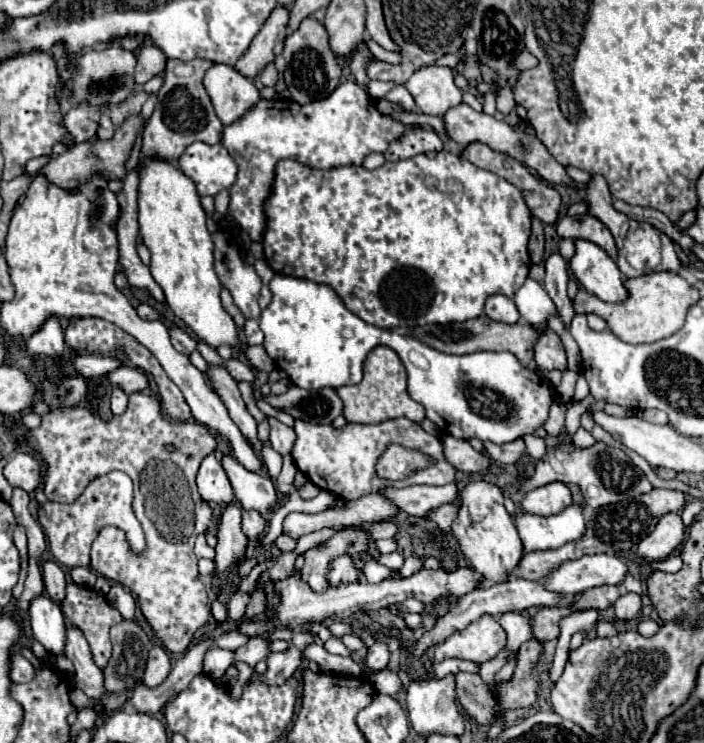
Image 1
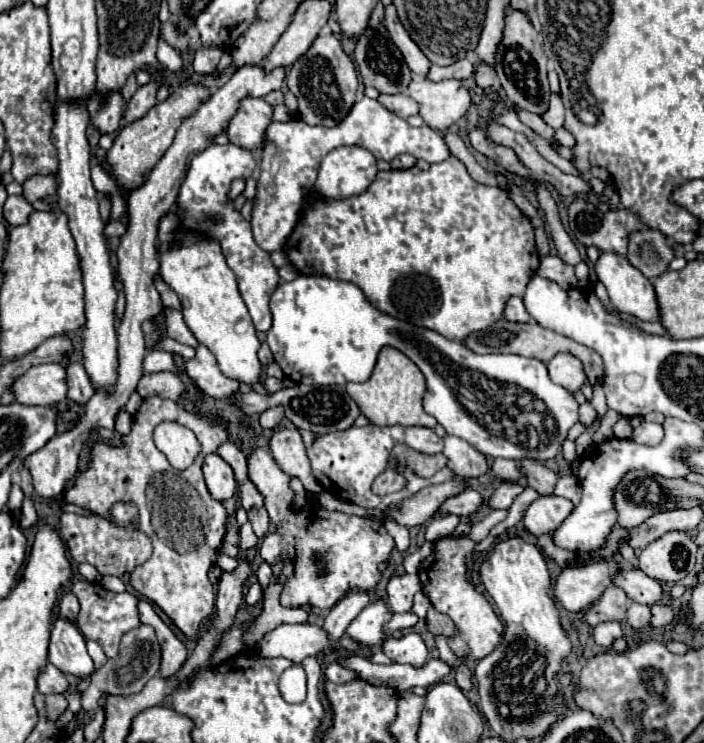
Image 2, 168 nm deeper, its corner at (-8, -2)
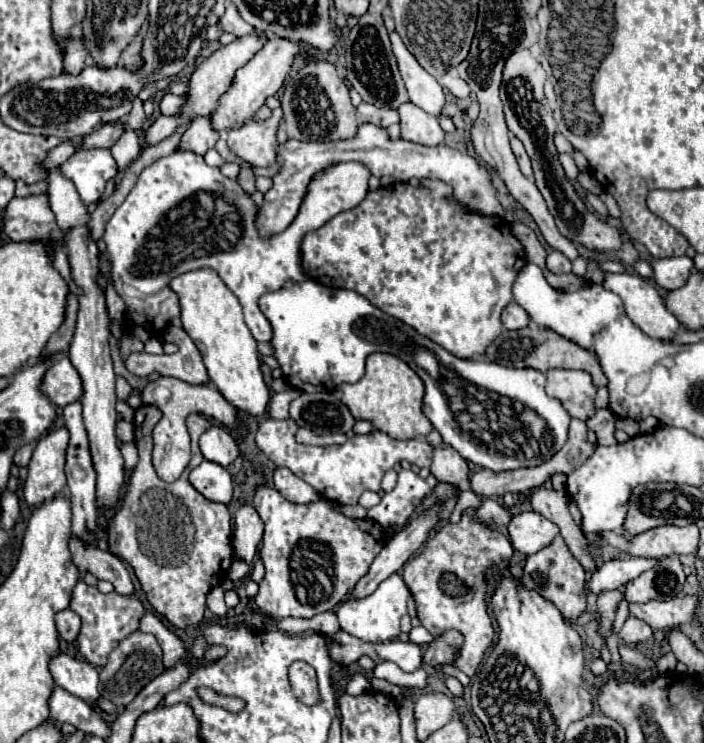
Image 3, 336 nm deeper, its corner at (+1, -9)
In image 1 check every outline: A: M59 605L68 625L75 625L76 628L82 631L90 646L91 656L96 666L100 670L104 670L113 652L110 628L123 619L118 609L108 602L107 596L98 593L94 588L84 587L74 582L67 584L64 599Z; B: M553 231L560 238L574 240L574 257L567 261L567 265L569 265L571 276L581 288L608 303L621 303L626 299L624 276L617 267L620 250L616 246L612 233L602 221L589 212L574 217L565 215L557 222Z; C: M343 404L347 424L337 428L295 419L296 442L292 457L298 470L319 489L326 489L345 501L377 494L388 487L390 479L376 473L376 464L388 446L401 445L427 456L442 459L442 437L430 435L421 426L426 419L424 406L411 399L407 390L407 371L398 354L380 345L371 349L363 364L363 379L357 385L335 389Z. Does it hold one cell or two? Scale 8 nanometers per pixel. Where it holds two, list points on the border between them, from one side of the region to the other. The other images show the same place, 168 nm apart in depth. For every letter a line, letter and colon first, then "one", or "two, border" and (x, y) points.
A: one
B: two, border (574, 240), (580, 237), (585, 240), (591, 240), (616, 262)
C: two, border (347, 422), (374, 423), (403, 416), (420, 424)

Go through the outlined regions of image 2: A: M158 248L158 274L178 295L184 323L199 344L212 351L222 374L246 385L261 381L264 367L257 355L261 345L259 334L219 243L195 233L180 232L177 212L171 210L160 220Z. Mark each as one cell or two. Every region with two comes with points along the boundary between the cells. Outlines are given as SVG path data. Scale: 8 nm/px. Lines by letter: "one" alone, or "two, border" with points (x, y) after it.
A: one

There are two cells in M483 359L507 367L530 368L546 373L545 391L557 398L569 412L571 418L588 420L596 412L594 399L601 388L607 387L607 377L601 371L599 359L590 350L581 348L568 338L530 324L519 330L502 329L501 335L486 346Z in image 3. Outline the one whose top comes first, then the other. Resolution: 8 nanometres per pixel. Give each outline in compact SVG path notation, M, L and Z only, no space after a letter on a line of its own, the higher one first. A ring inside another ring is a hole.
M530 324L526 328L519 330L502 329L501 335L494 338L493 342L486 346L483 359L496 362L507 367L530 368L547 373L548 370L555 368L566 368L572 370L584 370L589 373L596 390L607 387L607 377L601 371L599 359L590 350L581 348L568 338L563 338L559 334Z
M555 368L546 373L545 391L557 398L571 418L588 420L596 412L594 399L598 390L584 370Z

